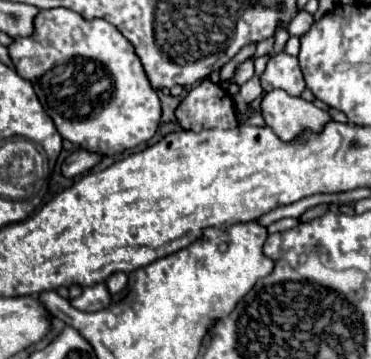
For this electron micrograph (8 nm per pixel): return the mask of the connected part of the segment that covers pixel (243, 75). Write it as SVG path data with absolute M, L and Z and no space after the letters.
M249 57L249 59L245 59L237 69L235 69L235 73L233 73L233 77L231 79L227 79L227 81L219 81L219 87L223 87L225 91L229 89L229 85L243 85L245 81L249 81L253 77L253 57Z

